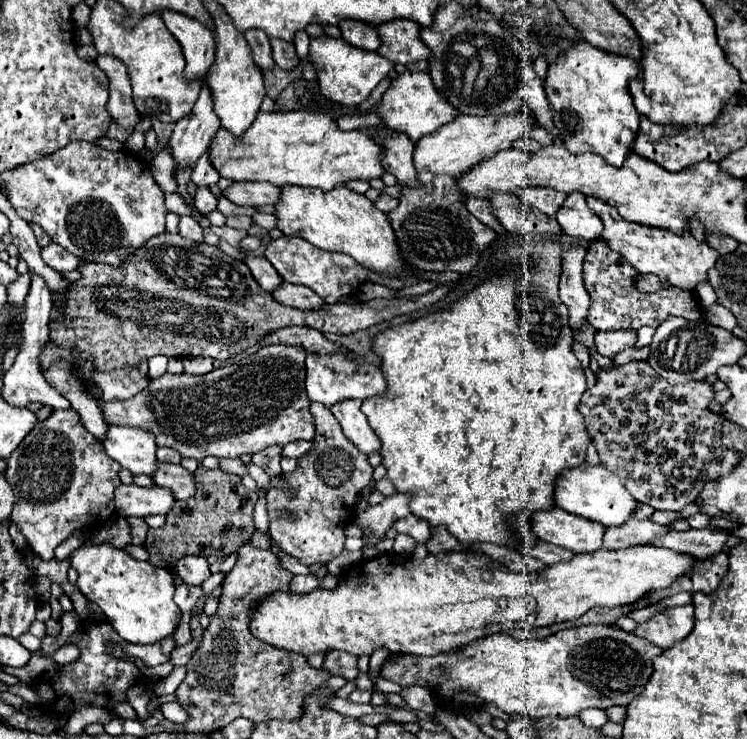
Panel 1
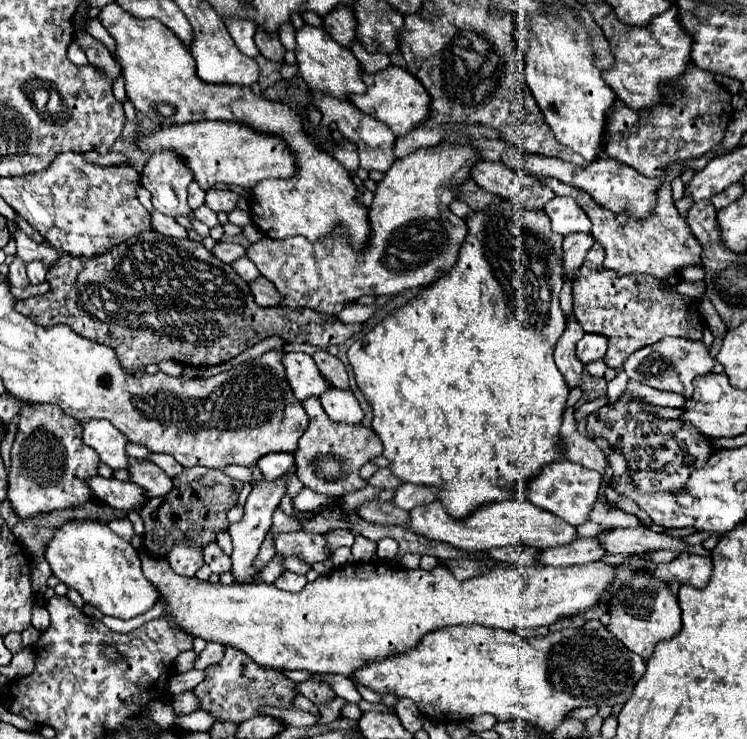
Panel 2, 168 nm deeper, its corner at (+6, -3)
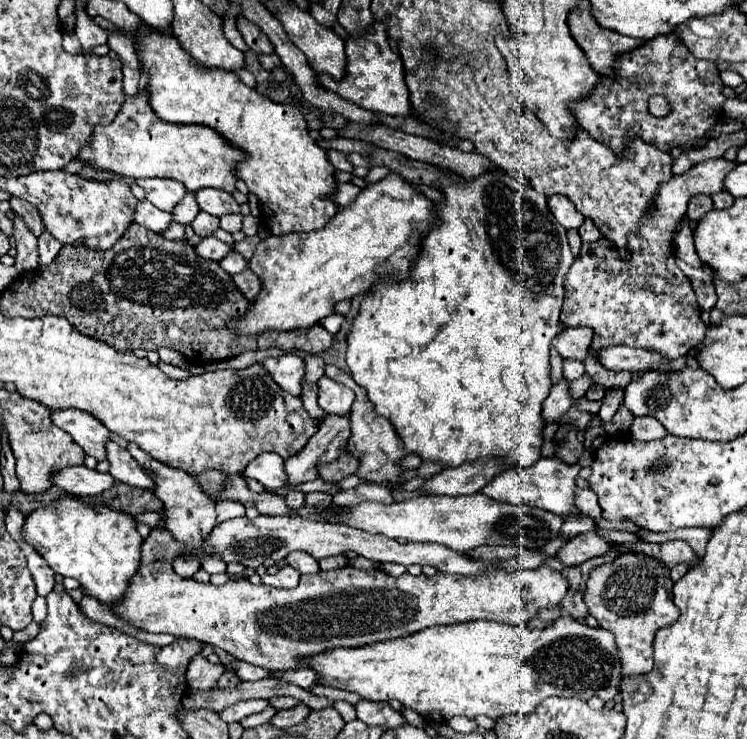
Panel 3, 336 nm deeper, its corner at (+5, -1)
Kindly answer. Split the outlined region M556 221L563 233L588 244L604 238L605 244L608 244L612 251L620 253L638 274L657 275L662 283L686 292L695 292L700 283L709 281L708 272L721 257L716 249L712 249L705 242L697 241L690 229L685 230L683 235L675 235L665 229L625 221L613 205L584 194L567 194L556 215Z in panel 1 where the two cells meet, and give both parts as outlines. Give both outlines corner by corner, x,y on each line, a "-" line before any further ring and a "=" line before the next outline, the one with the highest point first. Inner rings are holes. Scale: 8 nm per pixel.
567,194
564,204
556,215
556,221
563,233
570,237
586,241
588,244
601,239
602,221
590,209
584,194
=
586,196
586,199
590,209
602,221
601,238
604,238
605,244
608,244
612,251
620,253
638,274
657,275
662,283
686,292
695,292
700,283
709,281
708,272
716,265
721,255
707,243
697,241
690,229
685,230
683,235
675,235
665,229
625,221
613,205
591,196

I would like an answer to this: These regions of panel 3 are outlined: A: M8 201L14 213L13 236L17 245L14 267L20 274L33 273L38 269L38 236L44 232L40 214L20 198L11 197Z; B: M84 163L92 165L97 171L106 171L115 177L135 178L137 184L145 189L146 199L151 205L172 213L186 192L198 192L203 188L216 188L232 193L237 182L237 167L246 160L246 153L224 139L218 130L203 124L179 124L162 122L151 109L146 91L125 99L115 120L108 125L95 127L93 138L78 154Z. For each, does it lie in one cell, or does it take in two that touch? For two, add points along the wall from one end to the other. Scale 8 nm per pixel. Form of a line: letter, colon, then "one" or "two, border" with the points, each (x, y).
A: two, border (14, 215), (26, 225), (37, 237)
B: two, border (136, 179), (147, 176), (172, 178), (180, 181), (187, 191)

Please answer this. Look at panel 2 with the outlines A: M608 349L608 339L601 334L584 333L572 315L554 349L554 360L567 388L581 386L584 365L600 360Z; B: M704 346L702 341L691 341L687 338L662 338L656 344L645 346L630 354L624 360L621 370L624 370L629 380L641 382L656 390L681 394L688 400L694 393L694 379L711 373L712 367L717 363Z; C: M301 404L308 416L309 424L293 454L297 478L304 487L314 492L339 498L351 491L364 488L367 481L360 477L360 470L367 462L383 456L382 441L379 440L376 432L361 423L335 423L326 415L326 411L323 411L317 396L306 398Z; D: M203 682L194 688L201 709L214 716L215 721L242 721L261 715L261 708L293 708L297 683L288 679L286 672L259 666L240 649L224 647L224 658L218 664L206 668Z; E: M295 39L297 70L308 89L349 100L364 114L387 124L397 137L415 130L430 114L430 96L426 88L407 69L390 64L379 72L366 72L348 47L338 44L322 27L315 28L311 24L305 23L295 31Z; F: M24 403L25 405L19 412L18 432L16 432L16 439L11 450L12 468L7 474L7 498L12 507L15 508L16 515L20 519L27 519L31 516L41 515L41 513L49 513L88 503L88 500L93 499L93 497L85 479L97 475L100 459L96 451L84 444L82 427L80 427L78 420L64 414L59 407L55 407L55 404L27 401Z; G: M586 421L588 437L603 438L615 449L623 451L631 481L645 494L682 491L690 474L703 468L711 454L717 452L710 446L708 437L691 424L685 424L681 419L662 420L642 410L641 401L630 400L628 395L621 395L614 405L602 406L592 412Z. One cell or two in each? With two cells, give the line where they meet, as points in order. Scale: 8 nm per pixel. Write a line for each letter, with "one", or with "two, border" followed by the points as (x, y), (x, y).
A: two, border (585, 333), (575, 344), (577, 359), (583, 365)
B: one
C: one
D: one
E: two, border (361, 68), (360, 77), (365, 90), (362, 93), (352, 93), (347, 98)
F: one
G: one

